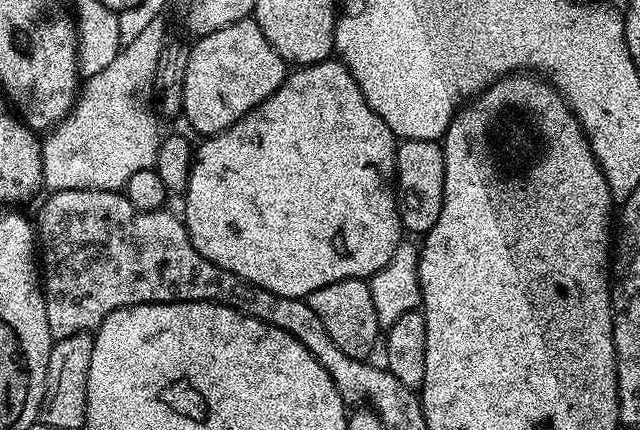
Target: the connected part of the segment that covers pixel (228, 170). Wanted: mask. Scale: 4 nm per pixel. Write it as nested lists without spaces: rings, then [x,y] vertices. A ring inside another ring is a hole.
[[[325,60],[291,69],[286,78],[270,96],[265,98],[258,109],[250,110],[236,124],[220,134],[203,137],[192,154],[190,178],[186,181],[186,214],[184,221],[186,231],[190,234],[196,252],[212,260],[220,268],[231,270],[246,282],[276,292],[276,296],[306,299],[316,288],[324,288],[336,280],[349,278],[369,279],[379,270],[385,268],[403,237],[402,221],[398,218],[396,198],[386,198],[386,190],[370,190],[370,184],[346,184],[346,182],[370,182],[370,150],[362,150],[362,142],[386,142],[390,130],[388,124],[378,126],[380,116],[364,100],[364,92],[356,84],[352,72],[341,60]],[[354,142],[360,142],[360,150],[354,150]]]

